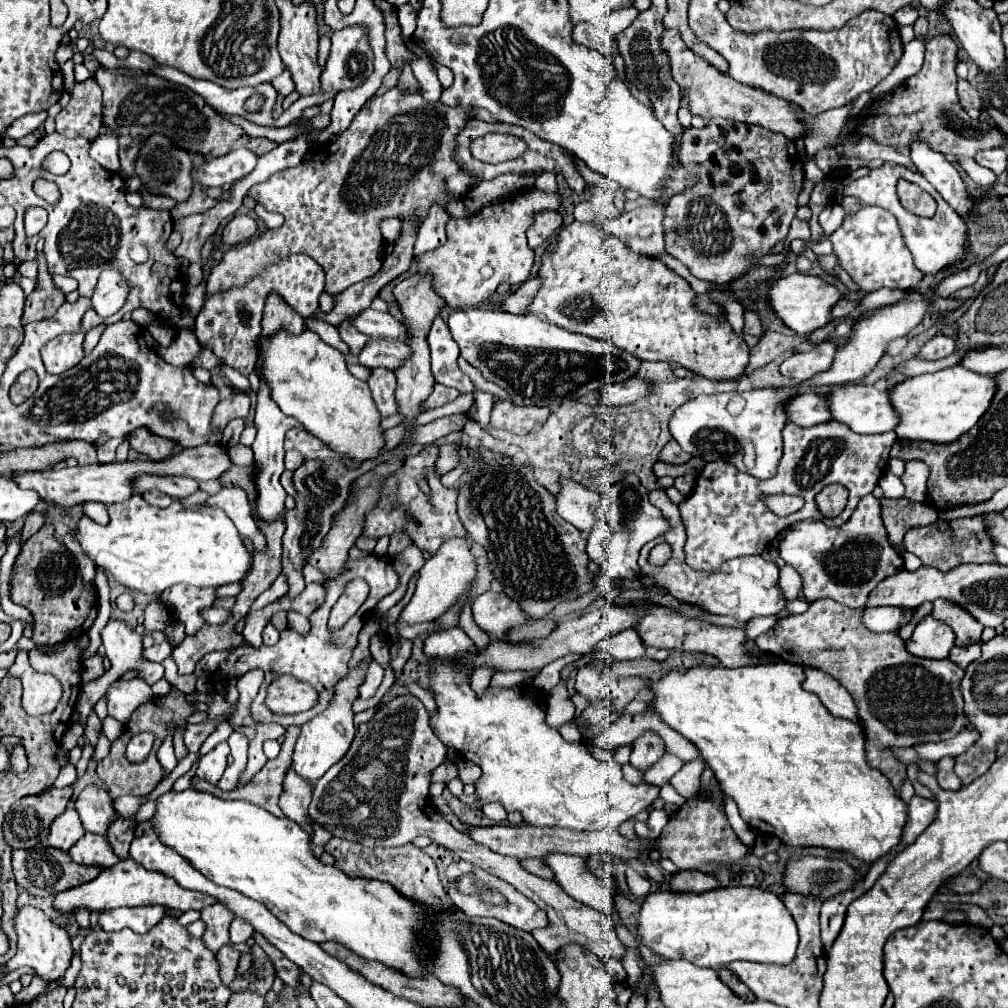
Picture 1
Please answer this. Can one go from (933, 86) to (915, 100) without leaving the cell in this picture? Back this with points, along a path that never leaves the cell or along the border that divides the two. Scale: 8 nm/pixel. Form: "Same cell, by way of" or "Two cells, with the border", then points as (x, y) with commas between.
Same cell, by way of (923, 93)

